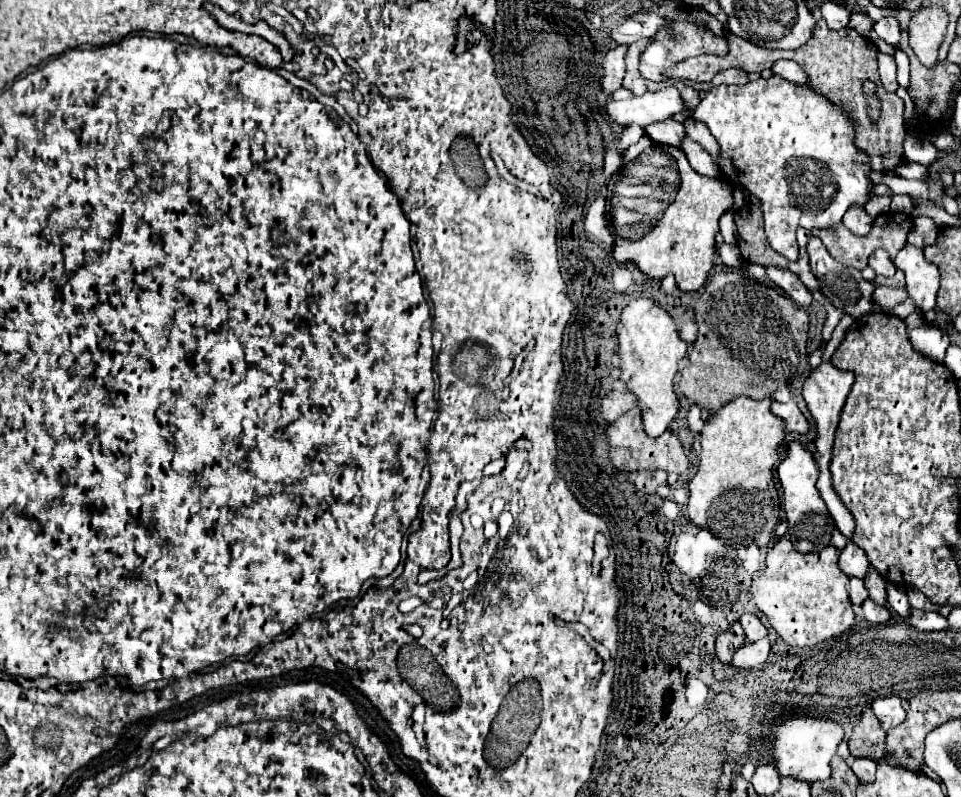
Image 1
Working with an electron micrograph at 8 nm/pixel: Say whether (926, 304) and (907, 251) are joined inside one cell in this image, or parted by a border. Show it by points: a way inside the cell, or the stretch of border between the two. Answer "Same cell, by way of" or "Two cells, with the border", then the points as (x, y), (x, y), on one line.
Same cell, by way of (928, 300)

